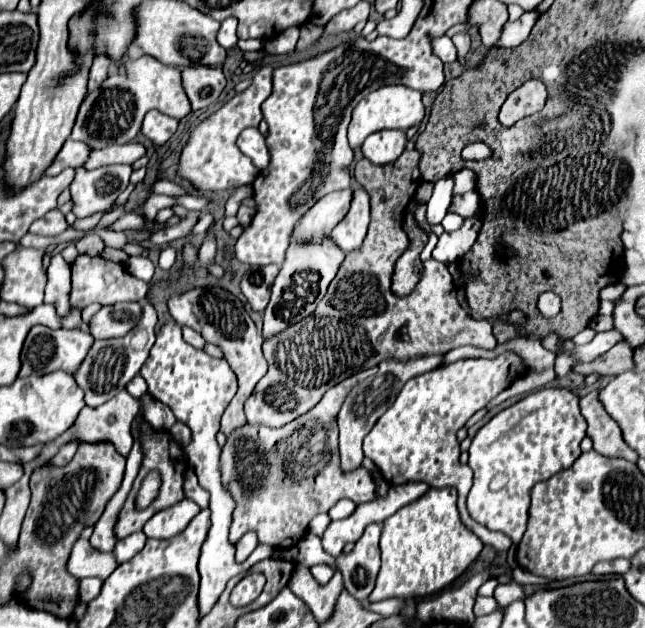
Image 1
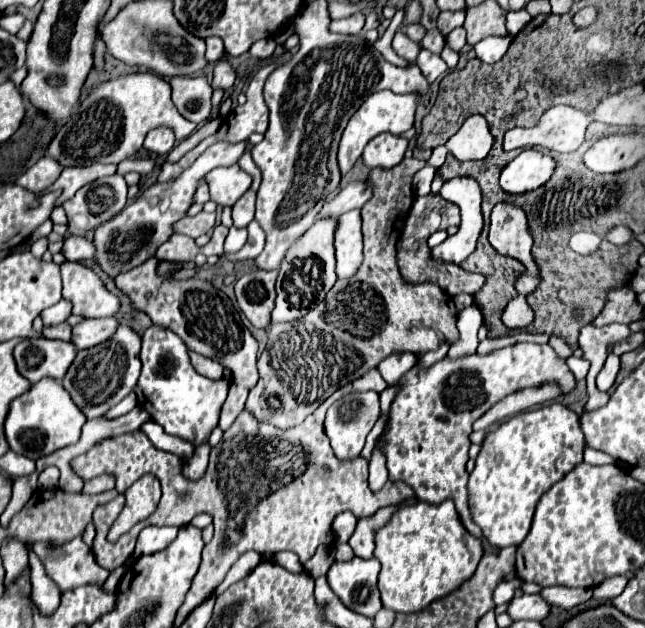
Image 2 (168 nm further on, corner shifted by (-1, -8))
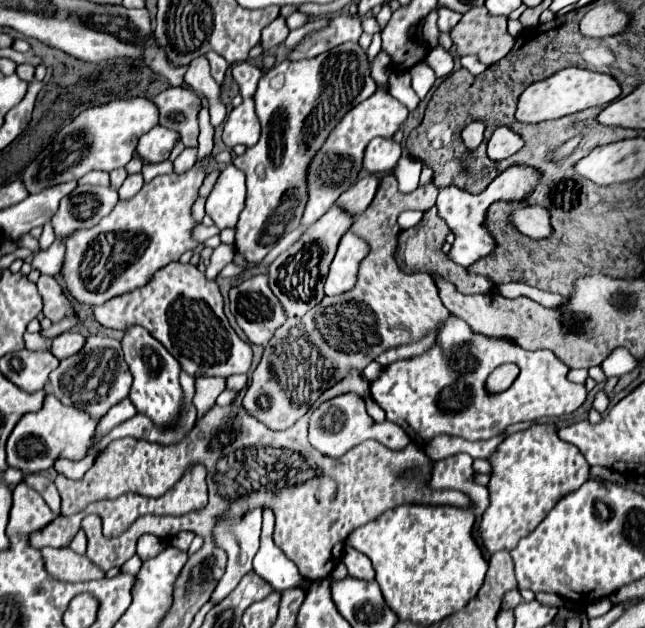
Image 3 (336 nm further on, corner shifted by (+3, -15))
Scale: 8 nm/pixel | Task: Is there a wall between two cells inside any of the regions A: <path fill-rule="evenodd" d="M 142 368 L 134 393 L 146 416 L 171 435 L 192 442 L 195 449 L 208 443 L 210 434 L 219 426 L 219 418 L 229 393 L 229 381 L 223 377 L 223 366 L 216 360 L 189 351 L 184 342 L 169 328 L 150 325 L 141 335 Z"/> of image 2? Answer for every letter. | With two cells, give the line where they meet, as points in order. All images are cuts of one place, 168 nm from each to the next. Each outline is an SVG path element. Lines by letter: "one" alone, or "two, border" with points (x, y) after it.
A: two, border (189, 351), (190, 363), (198, 372), (207, 377), (223, 377)

